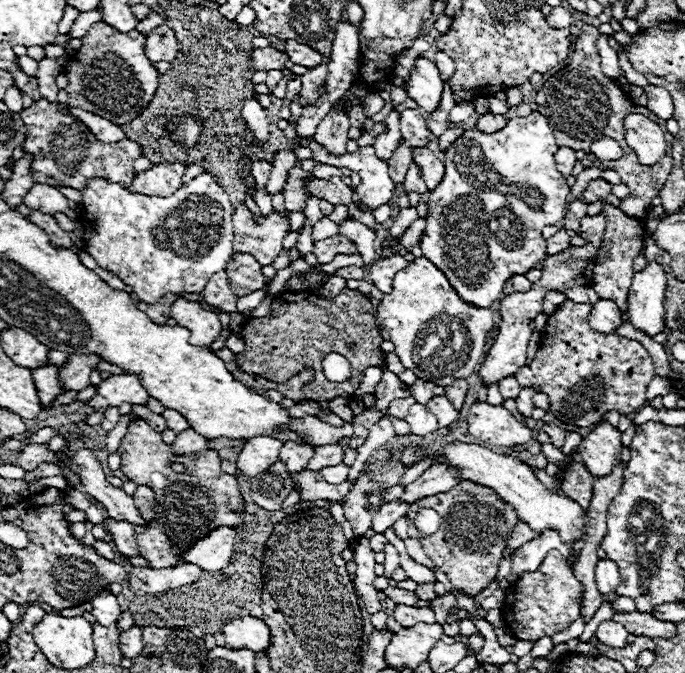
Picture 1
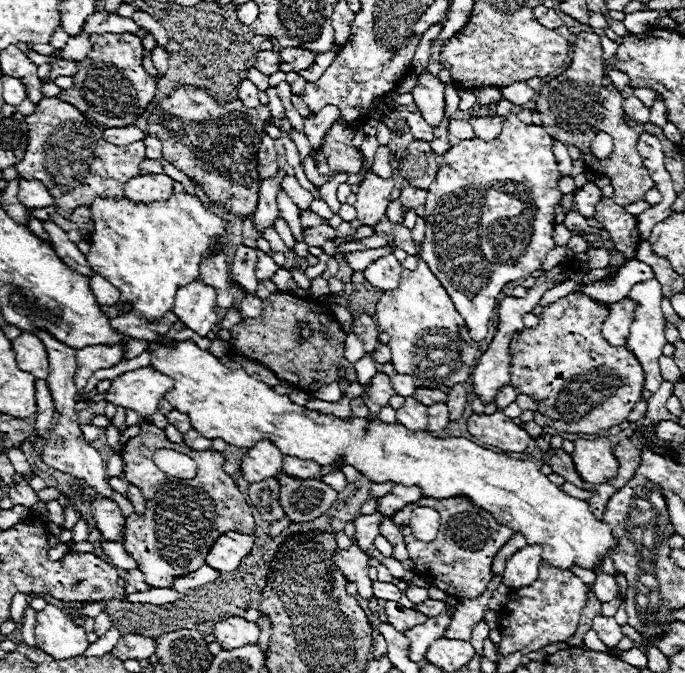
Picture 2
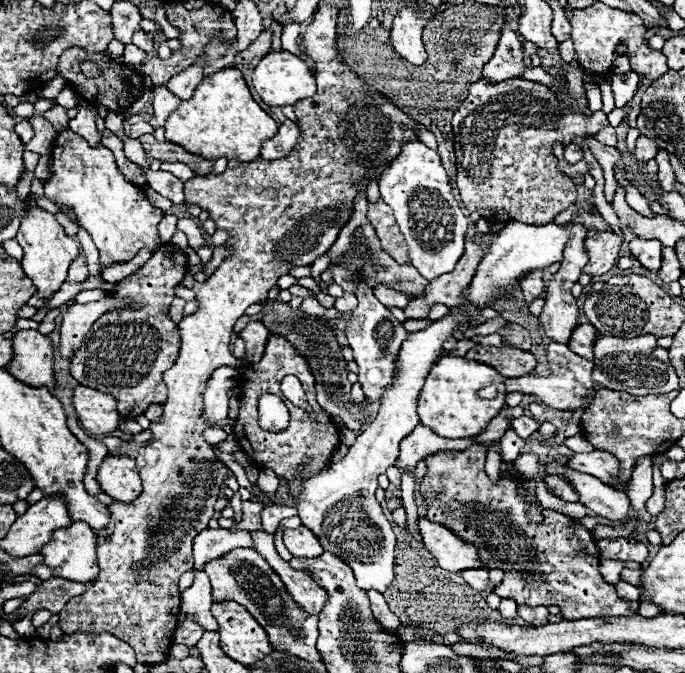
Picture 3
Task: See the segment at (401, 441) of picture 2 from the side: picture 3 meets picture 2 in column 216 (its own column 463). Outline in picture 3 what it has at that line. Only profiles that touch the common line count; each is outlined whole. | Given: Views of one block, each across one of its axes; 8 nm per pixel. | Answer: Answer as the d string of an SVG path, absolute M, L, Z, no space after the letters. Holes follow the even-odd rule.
M446 356L440 358L430 374L426 376L426 384L420 392L418 398L418 416L420 422L434 430L438 436L444 438L468 438L468 436L478 436L488 422L498 416L498 412L502 410L502 406L506 404L506 390L504 390L504 376L498 374L494 368L480 364L480 362L472 362L472 360L464 360L458 356ZM488 386L496 386L498 394L492 400L484 400L478 396L478 390L488 388Z

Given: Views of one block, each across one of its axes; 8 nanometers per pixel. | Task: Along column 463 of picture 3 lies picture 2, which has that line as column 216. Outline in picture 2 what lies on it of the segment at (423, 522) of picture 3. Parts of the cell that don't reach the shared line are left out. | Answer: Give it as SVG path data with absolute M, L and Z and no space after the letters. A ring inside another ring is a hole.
M226 532L216 538L214 546L206 554L206 564L214 566L218 572L232 572L238 568L242 558L252 550L254 536L238 534L238 532Z

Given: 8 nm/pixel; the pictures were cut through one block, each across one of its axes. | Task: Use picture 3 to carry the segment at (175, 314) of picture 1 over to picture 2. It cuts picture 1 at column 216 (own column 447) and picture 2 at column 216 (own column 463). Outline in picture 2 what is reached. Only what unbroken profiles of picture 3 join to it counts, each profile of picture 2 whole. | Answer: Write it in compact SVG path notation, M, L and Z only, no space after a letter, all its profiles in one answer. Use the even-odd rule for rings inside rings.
M194 280L188 286L180 286L174 298L172 312L186 324L186 328L194 330L198 336L208 336L212 328L218 324L216 314L216 290Z

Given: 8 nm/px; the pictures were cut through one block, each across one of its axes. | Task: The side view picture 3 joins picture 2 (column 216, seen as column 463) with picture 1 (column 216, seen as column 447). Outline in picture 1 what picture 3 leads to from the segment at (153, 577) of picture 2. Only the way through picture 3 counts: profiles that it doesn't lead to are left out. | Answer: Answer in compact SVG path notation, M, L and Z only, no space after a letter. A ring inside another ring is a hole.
M140 420L140 422L132 422L126 430L126 436L122 440L122 446L118 448L118 454L122 458L122 472L128 480L136 482L136 484L144 484L144 486L150 486L156 494L158 494L158 500L162 502L162 512L156 512L156 516L152 518L150 522L150 528L144 530L144 528L136 528L136 542L138 542L138 550L140 550L140 556L146 558L150 562L152 568L168 568L168 566L176 566L176 564L182 564L184 560L180 558L180 554L198 538L206 536L208 532L212 532L214 528L218 526L230 526L230 528L236 528L242 524L242 494L240 492L232 492L232 478L230 474L224 474L222 468L220 468L220 456L216 450L202 450L202 452L196 452L196 454L186 454L186 456L176 456L172 452L172 448L168 444L162 442L160 438L160 432L152 430L148 422ZM176 462L176 464L184 464L186 468L190 468L188 474L178 474L170 468L170 464Z

